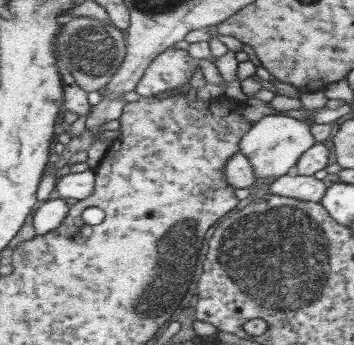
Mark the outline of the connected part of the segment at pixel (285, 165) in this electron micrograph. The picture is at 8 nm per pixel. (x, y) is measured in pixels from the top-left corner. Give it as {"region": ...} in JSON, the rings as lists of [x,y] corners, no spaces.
{"region":[[[299,114],[266,116],[243,139],[242,153],[253,162],[255,172],[261,180],[284,177],[294,172],[303,155],[315,147],[315,135],[311,133],[311,126],[312,121]]]}

